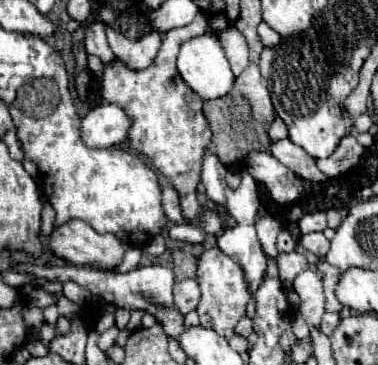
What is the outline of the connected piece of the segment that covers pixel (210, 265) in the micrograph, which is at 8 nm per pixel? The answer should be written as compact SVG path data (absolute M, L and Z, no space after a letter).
M212 247L200 255L196 279L198 279L200 291L202 291L200 307L196 309L200 323L204 327L212 327L216 333L230 339L234 335L236 323L244 317L246 303L250 301L250 291L248 291L248 285L244 279L244 271L228 255L224 255L218 247Z

